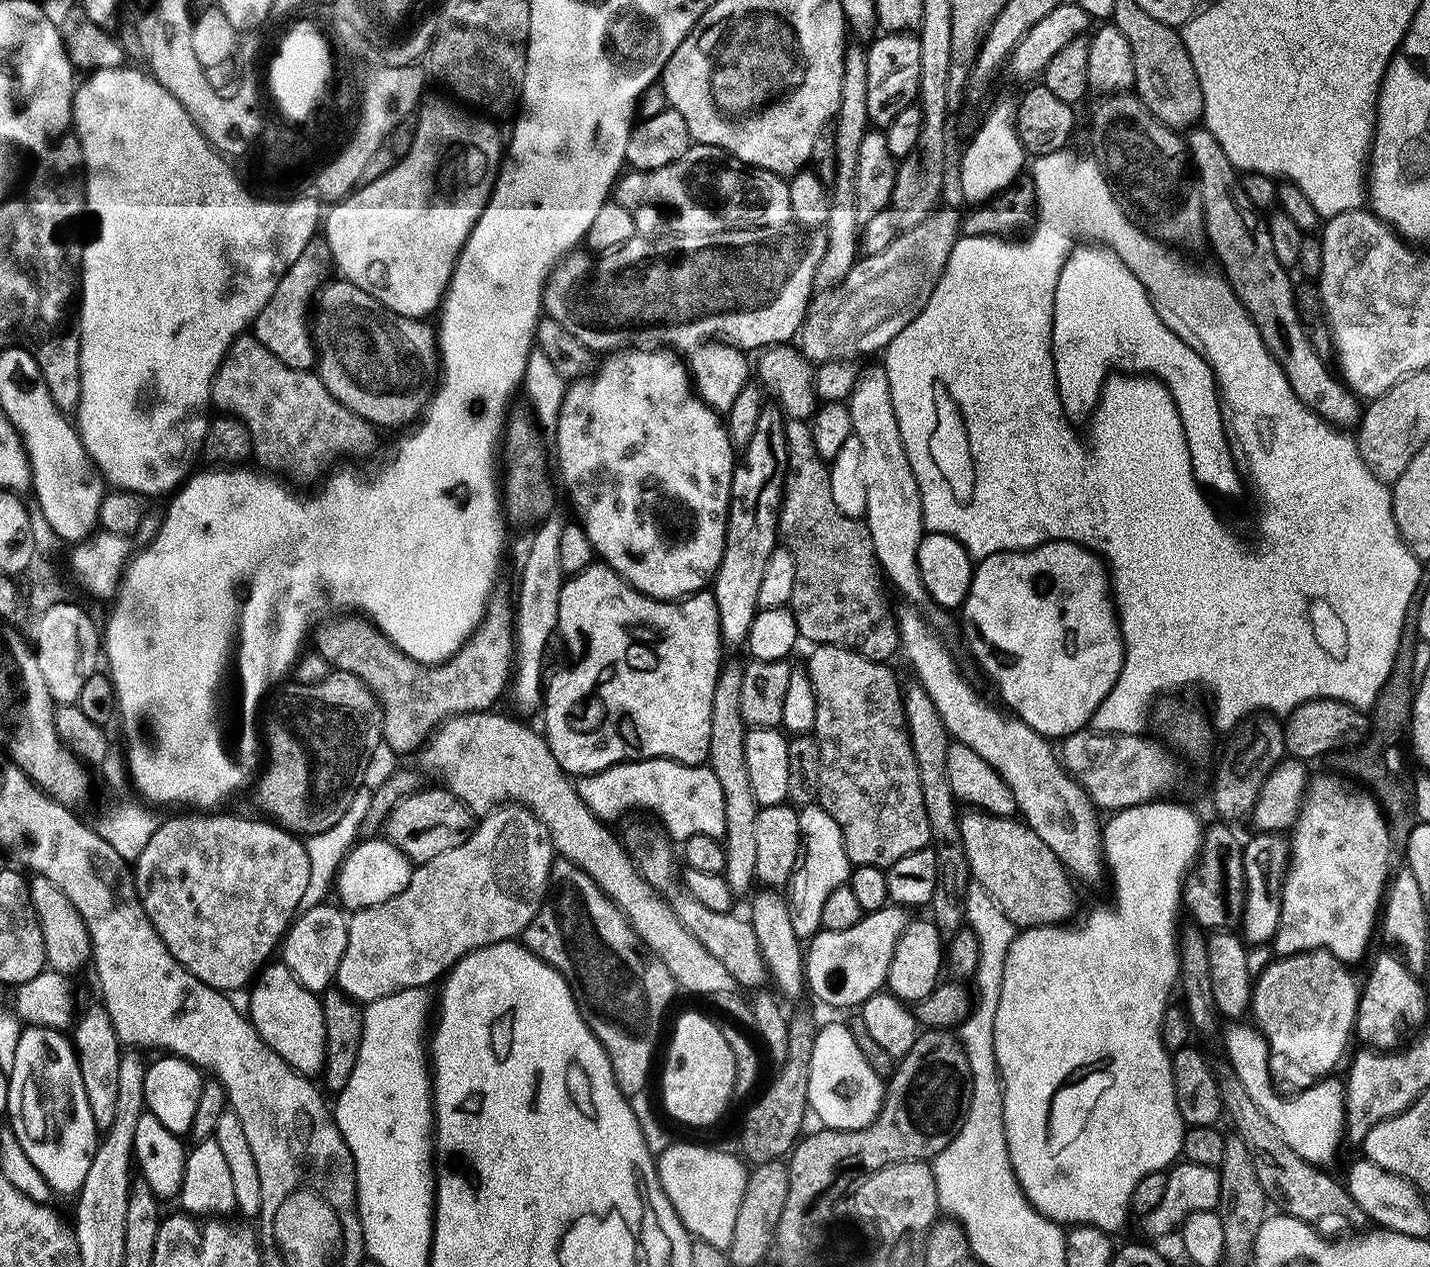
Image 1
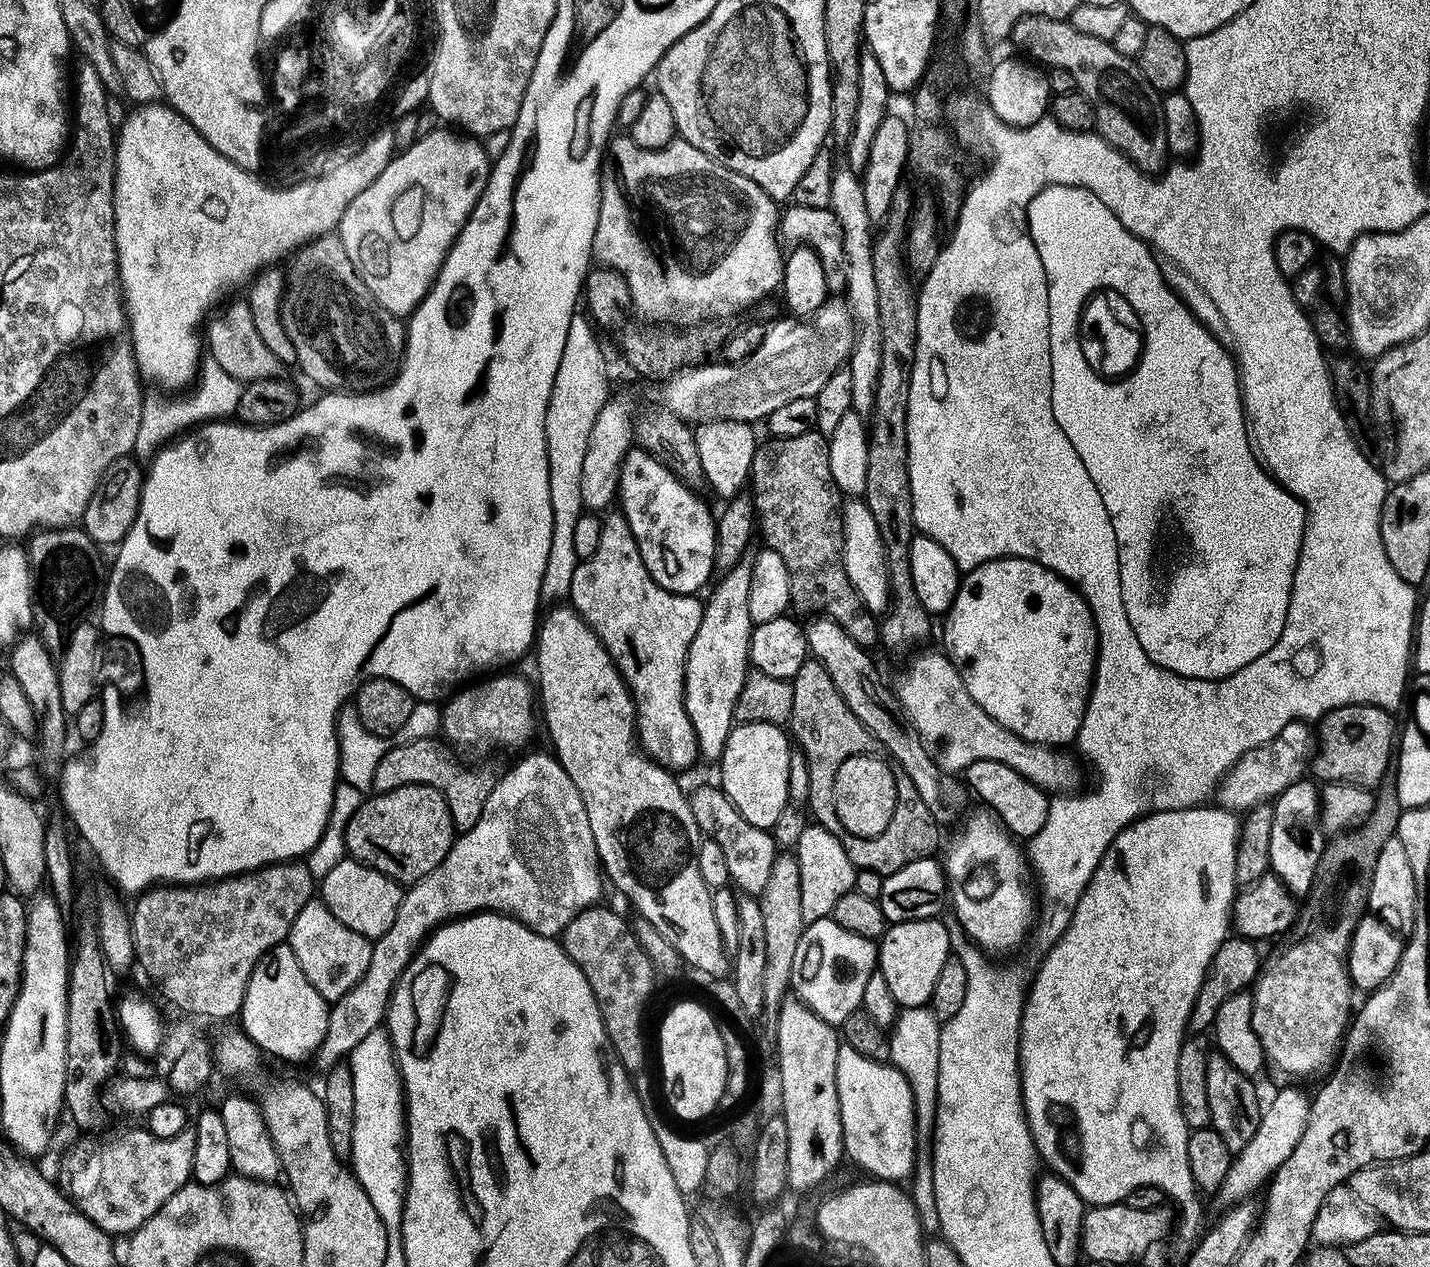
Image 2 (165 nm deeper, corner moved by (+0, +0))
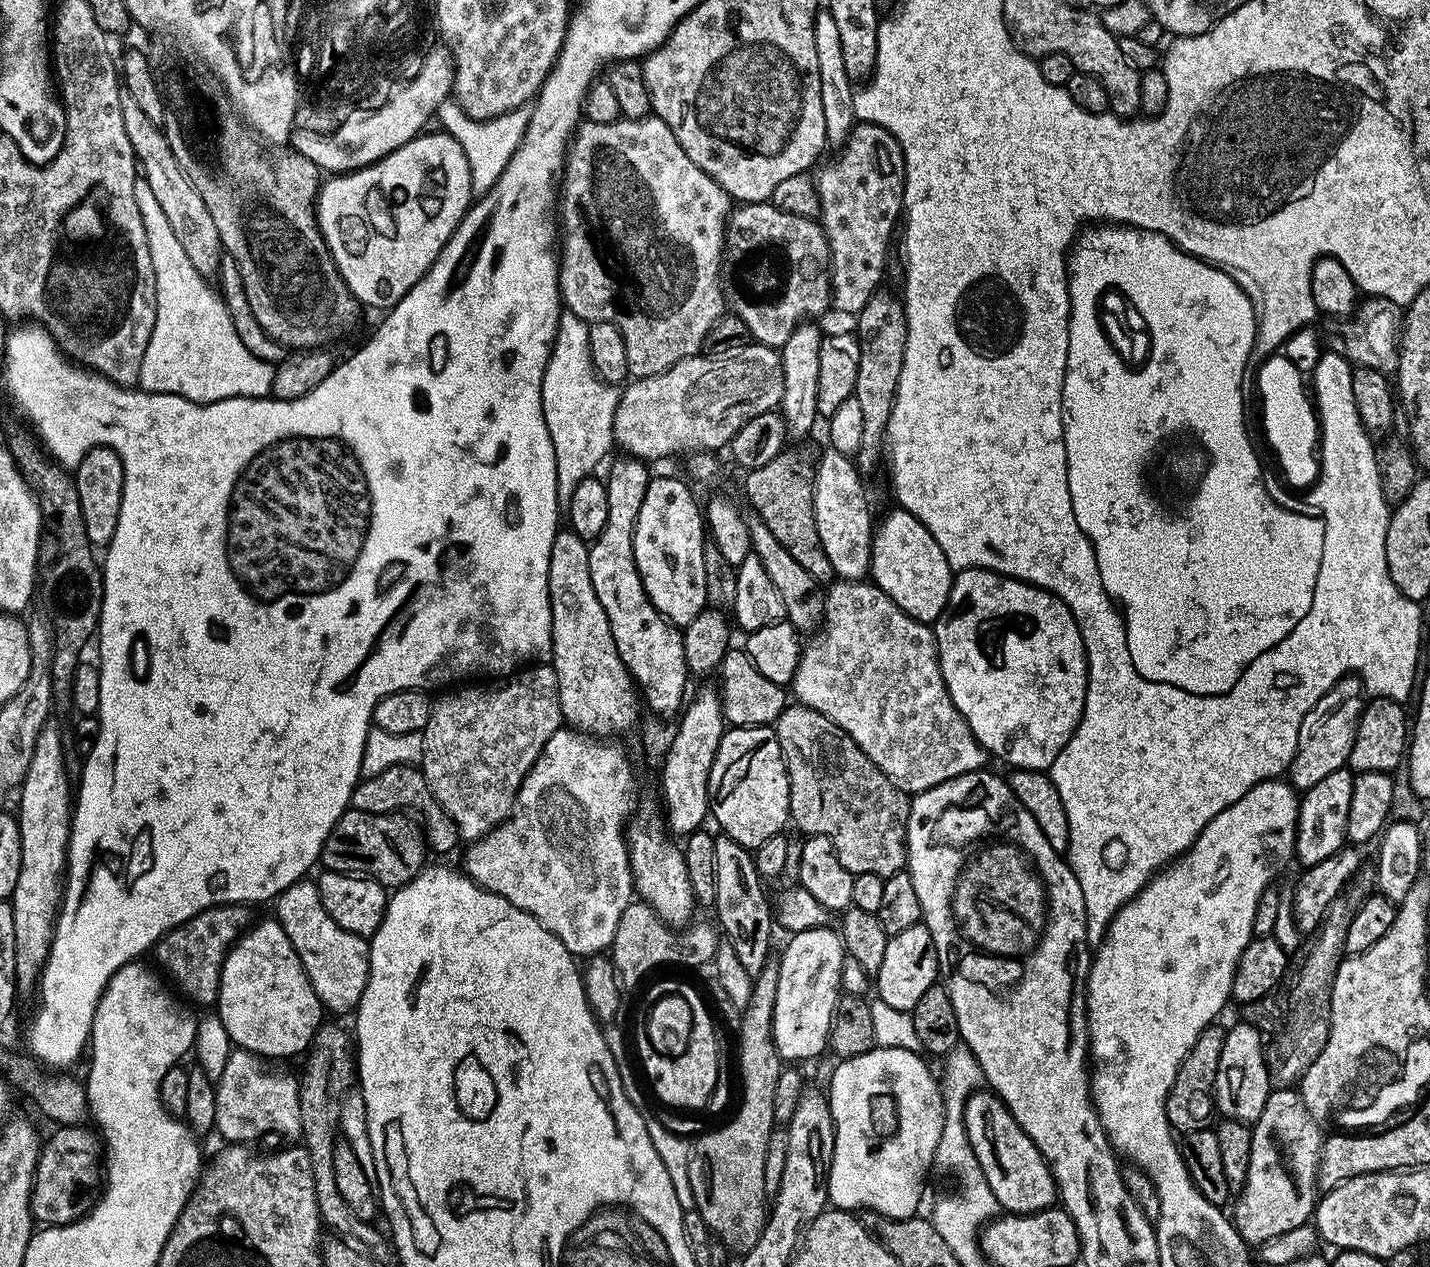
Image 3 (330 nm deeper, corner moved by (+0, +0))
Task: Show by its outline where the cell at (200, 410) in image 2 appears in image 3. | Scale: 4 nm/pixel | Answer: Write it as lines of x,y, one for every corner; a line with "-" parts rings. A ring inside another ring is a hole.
138,176
134,182
134,202
138,205
146,230
147,249
150,250
155,280
155,322
141,359
139,387
146,392
173,393
196,404
212,404
232,396
265,397
271,391
275,365
250,354
250,350
246,349
233,324
228,305
217,293
212,292
201,273
190,262
189,255
178,241
162,206
155,200
150,184
143,176

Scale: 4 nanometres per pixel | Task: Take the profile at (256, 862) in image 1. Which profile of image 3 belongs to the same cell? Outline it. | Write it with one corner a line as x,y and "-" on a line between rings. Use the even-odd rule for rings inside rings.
220,904
217,908
207,908
202,914
167,932
157,942
154,949
157,962
176,979
177,986
190,999
213,1003
219,997
224,959
249,927
248,912
249,909
242,904

